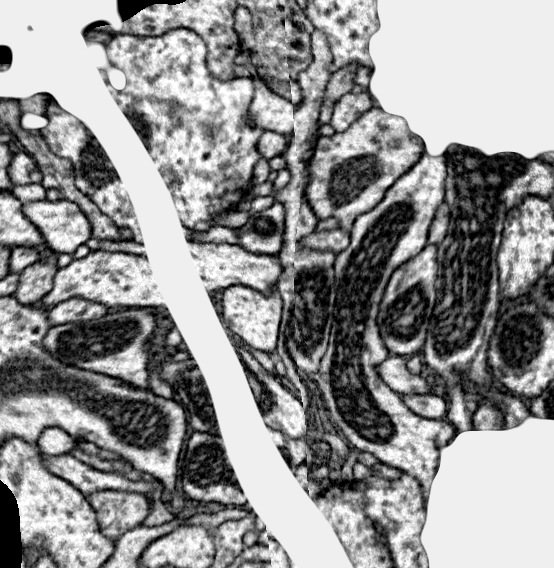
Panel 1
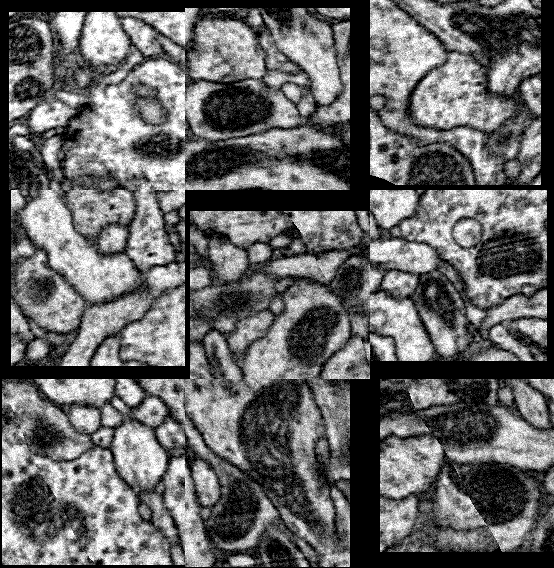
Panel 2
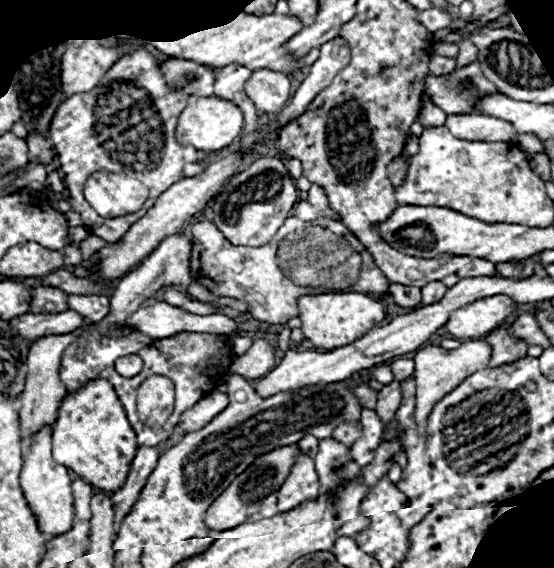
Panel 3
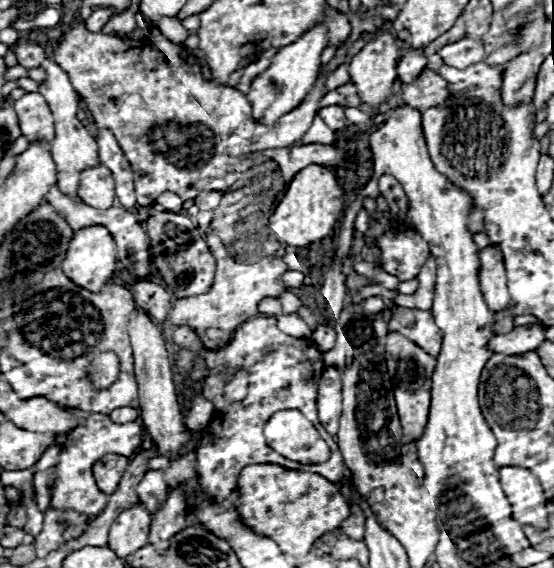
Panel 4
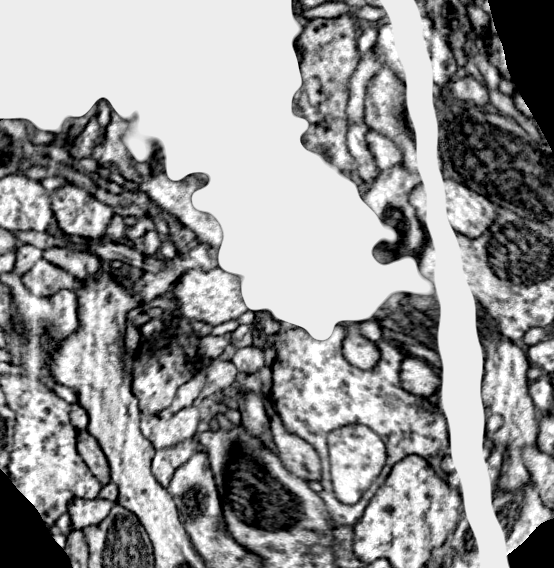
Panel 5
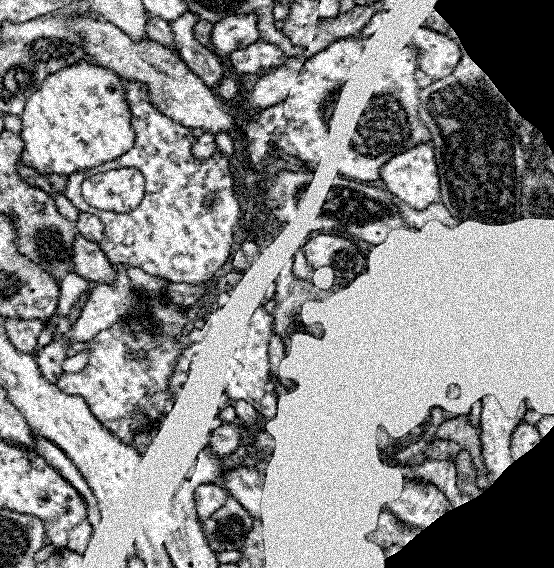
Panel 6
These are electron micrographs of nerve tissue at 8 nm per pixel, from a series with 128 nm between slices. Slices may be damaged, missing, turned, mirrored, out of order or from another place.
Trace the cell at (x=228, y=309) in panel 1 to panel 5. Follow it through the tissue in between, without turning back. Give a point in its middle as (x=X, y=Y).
(x=217, y=296)

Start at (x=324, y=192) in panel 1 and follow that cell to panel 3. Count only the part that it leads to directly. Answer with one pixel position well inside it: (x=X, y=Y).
(x=244, y=501)

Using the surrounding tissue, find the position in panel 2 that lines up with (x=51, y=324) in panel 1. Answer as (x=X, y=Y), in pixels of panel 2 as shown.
(x=217, y=457)

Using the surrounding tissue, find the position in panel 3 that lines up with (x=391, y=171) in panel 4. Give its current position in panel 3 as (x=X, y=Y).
(x=414, y=375)

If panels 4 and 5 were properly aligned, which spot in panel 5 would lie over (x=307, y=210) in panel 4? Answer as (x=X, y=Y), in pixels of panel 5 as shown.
(x=222, y=294)

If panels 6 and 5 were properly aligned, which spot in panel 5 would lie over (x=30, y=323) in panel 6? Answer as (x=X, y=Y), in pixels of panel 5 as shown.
(x=176, y=469)

